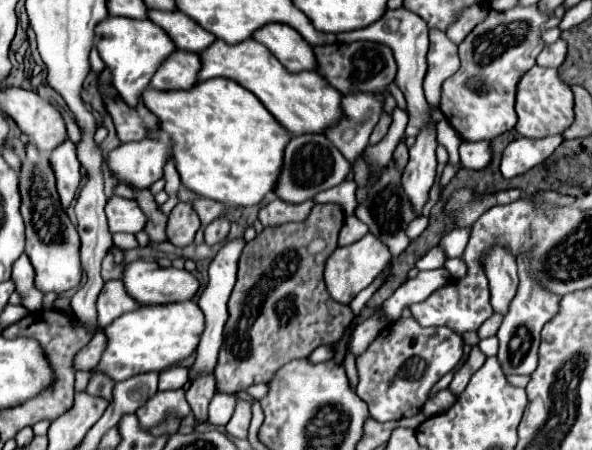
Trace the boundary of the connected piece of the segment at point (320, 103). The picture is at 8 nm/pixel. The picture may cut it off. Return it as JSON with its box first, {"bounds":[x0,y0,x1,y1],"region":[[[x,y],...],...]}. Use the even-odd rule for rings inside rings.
{"bounds":[200,40,342,136],"region":[[[216,40],[202,54],[202,72],[200,80],[210,78],[230,78],[240,86],[248,88],[258,96],[258,100],[272,112],[272,116],[294,136],[298,134],[324,134],[326,128],[336,126],[342,118],[342,94],[326,86],[326,78],[318,72],[302,72],[292,74],[266,50],[266,46],[248,40],[234,46],[228,46],[222,40]]]}

